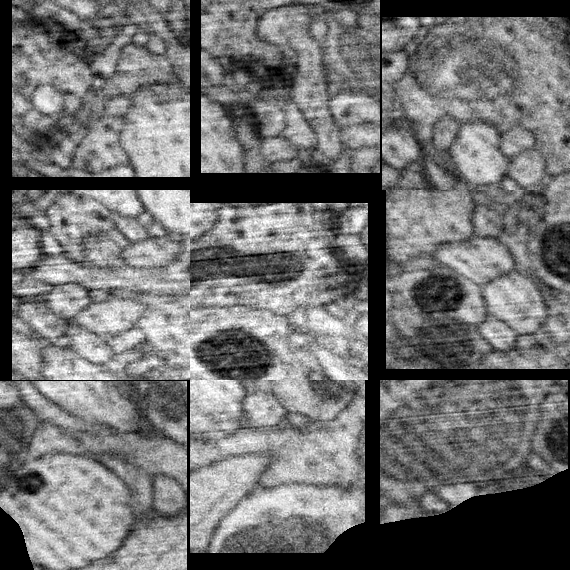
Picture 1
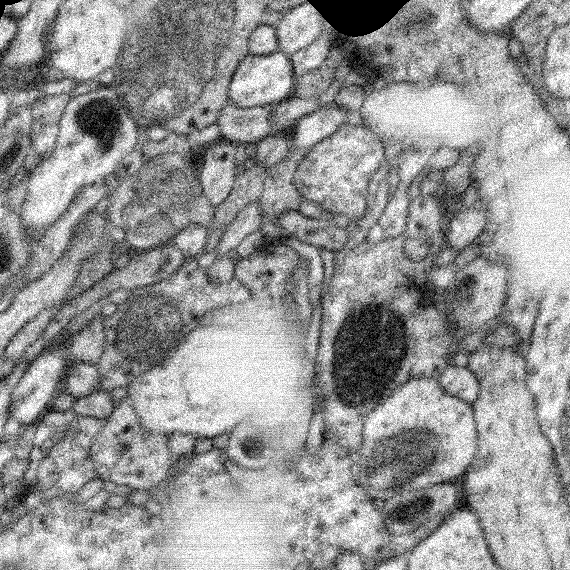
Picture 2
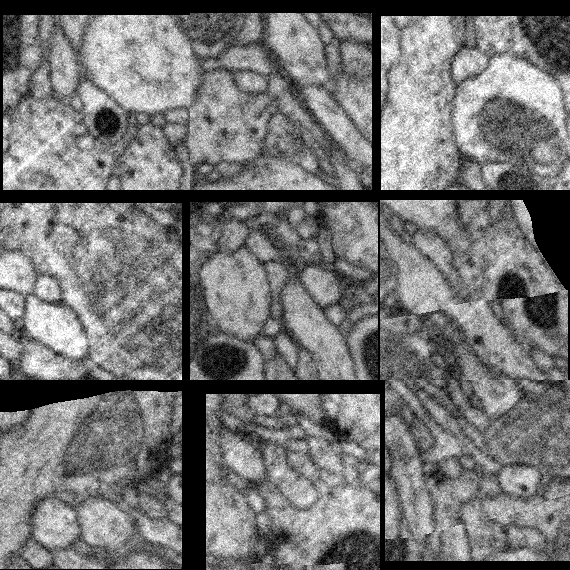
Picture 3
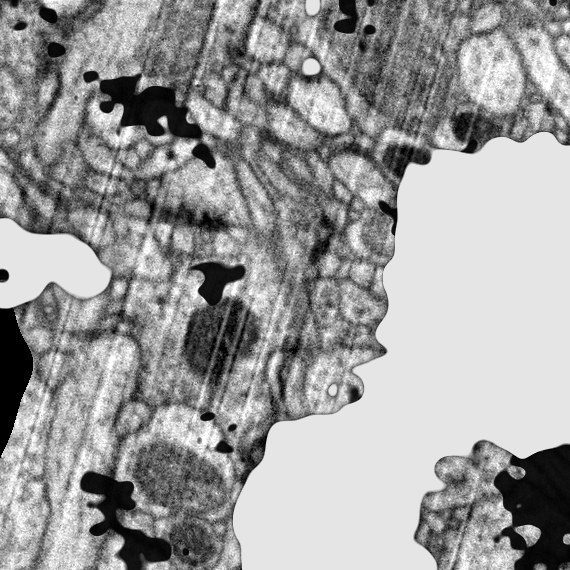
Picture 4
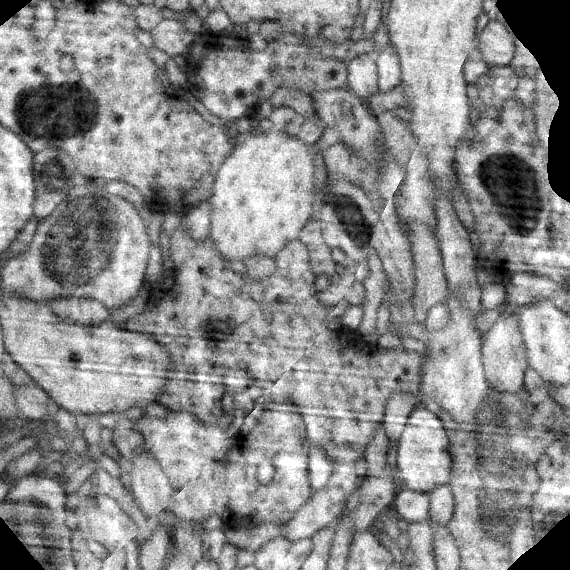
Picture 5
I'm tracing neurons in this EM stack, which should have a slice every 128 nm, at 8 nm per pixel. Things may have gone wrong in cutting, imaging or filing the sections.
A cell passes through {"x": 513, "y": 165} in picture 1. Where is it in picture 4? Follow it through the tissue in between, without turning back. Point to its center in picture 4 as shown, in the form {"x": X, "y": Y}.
{"x": 270, "y": 43}

